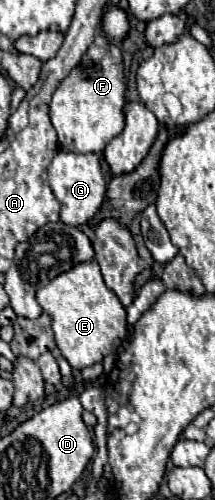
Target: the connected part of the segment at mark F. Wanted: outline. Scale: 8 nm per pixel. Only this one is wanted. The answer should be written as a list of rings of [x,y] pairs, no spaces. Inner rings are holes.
[[[103,34],[95,36],[93,44],[85,54],[85,64],[87,66],[75,66],[71,74],[59,84],[51,100],[49,116],[59,134],[61,150],[75,154],[101,154],[107,142],[111,142],[111,138],[115,138],[125,126],[125,66],[119,46],[109,42]]]

